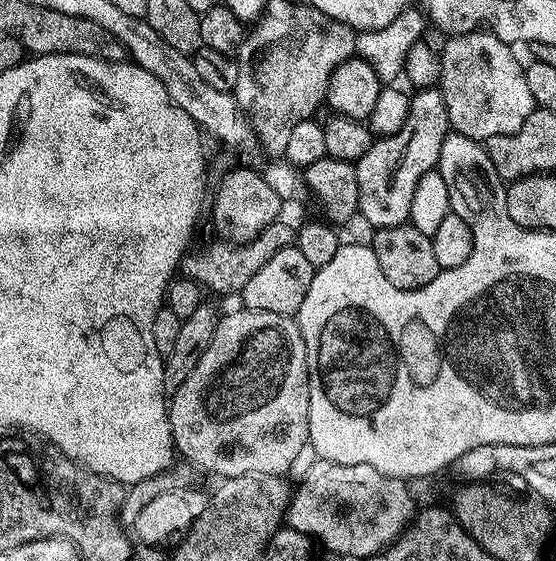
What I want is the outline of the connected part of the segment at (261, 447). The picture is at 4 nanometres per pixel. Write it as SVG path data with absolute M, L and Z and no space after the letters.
M239 308L233 314L225 313L218 324L218 332L214 332L214 340L210 340L210 348L202 352L202 360L194 367L194 372L182 380L177 390L171 391L168 404L168 419L172 429L172 439L176 445L176 453L185 458L192 466L205 470L208 474L217 474L217 479L250 478L253 476L284 476L296 462L296 457L309 445L310 432L310 388L308 387L308 361L306 360L306 344L302 340L299 321L295 317L278 312L262 312Z

